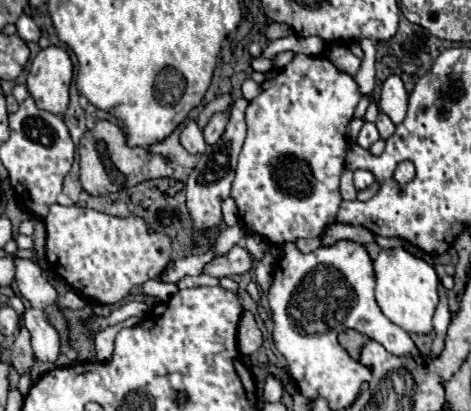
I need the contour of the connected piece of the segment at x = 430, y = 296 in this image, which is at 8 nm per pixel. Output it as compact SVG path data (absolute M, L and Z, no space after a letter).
M382 249L374 261L376 271L376 301L382 313L408 333L428 335L432 331L432 317L438 307L440 277L424 259L414 257L404 249Z

